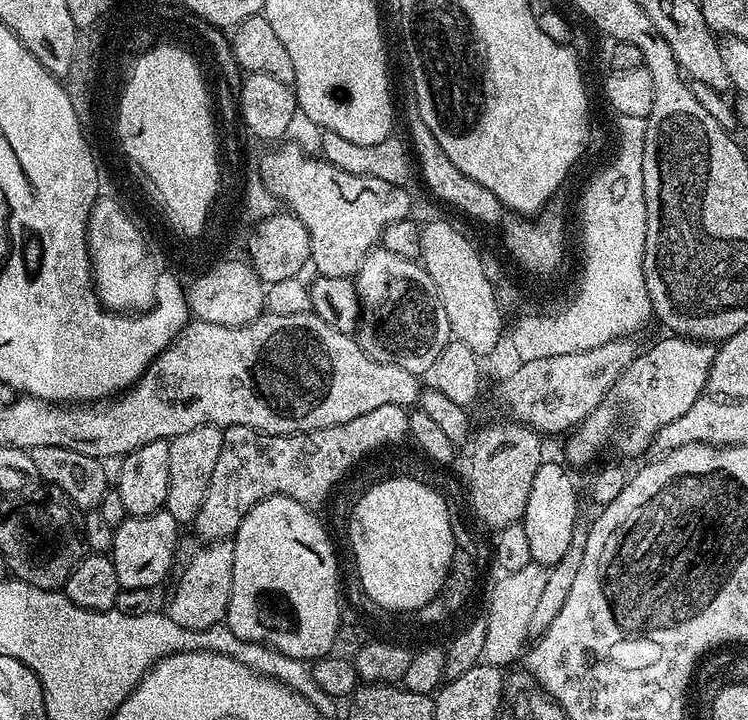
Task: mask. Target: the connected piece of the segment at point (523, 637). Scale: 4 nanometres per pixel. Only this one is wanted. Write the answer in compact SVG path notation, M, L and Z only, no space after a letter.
M535 562L522 570L505 573L491 588L484 619L487 622L485 643L482 645L482 662L492 667L507 668L527 647L531 615L539 603L546 585L547 569Z

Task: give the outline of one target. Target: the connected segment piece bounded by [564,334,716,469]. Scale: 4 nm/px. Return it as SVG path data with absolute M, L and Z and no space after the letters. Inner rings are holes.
M671 334L665 337L649 352L641 351L637 355L636 361L616 379L607 398L567 437L569 440L564 452L573 469L586 467L612 439L628 452L651 449L658 430L674 422L674 418L682 418L682 414L686 414L686 410L705 395L716 348L703 340L688 340ZM616 412L632 412L632 417L627 420Z

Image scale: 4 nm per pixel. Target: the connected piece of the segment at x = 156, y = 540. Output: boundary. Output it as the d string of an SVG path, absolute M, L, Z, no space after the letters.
M163 510L149 516L129 516L123 520L114 530L110 553L121 589L158 589L176 560L176 543L180 540L180 532L181 525Z

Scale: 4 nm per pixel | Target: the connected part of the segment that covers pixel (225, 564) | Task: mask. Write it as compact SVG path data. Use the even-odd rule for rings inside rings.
M214 540L205 543L184 564L172 597L168 600L166 614L186 630L206 630L221 623L228 615L230 590L234 586L234 546L232 540Z

